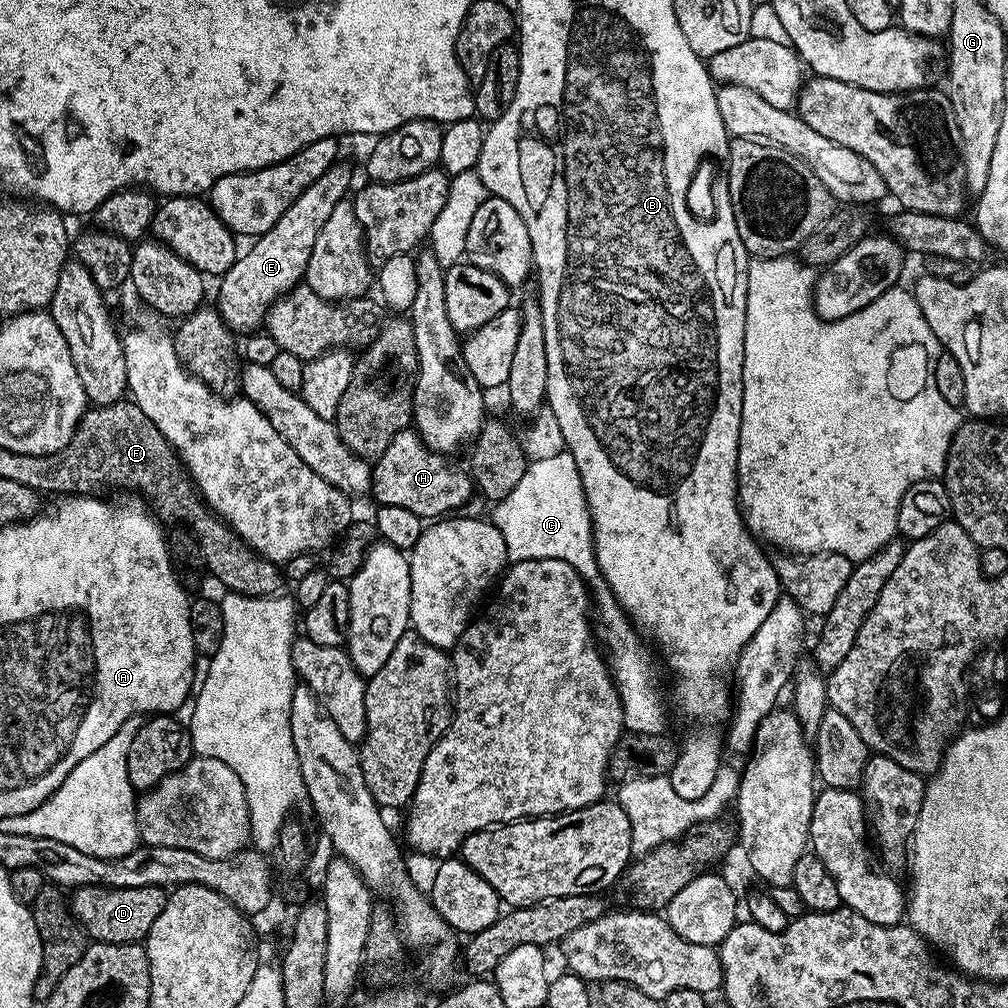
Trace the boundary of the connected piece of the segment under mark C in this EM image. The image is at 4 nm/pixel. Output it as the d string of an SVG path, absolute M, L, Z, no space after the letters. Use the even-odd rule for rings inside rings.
M565 450L554 454L553 457L531 461L526 474L514 486L514 490L503 500L497 501L493 508L490 520L504 536L507 559L511 563L537 560L538 558L554 558L566 562L578 571L579 576L589 587L591 594L590 620L594 625L594 635L599 647L606 653L608 670L612 673L612 680L618 690L618 698L622 702L625 729L638 736L661 735L667 729L664 727L668 724L668 716L664 713L664 700L660 697L659 690L656 689L656 672L652 669L652 656L648 653L647 648L649 645L645 643L641 633L628 619L627 614L614 598L613 591L610 590L603 574L601 574L597 558L593 554L592 516L589 514L585 502L584 487L581 484L581 476L578 474L577 463L574 462L573 455Z

